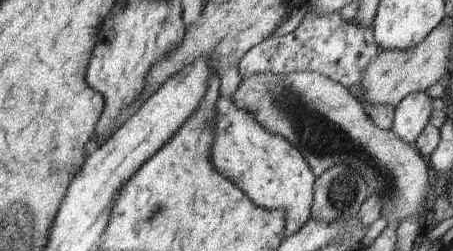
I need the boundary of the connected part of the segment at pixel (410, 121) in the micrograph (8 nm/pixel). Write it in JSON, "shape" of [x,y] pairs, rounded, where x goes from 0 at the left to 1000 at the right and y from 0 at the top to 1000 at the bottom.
{"shape":[[[938,367],[901,371],[872,426],[863,522],[898,578],[912,578],[945,494],[951,390]]]}

